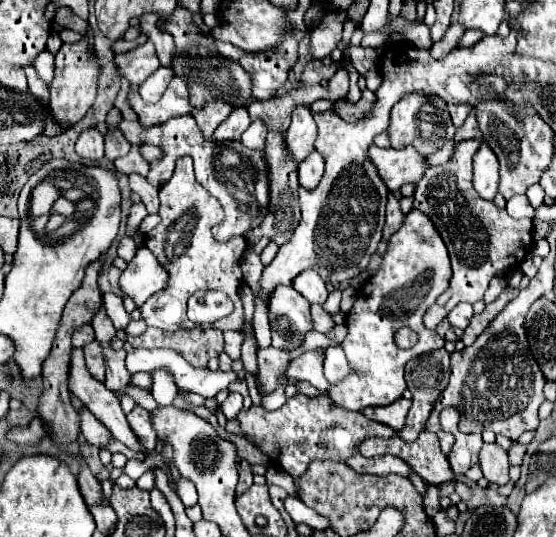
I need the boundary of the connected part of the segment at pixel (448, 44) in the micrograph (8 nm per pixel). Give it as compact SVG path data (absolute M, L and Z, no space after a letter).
M452 23L450 29L444 33L444 37L442 37L440 41L436 41L436 45L430 49L430 55L436 57L436 59L446 57L446 55L454 49L454 45L456 45L456 41L458 41L458 37L460 37L462 33L464 33L464 27L458 25L458 23Z

